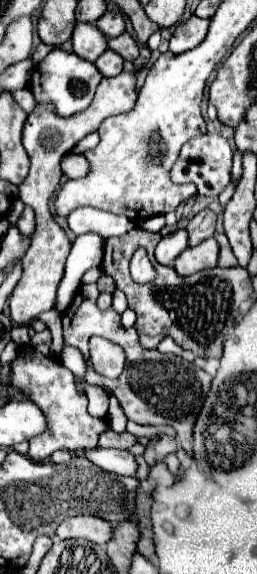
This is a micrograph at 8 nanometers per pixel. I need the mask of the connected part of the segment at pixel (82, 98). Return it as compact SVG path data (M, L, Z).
M53 48L43 62L39 62L33 70L29 90L33 92L37 104L53 104L55 114L59 116L71 116L75 112L85 110L95 94L97 84L101 82L101 72L95 68L93 62L87 62L79 58L73 52L65 52L61 48Z

